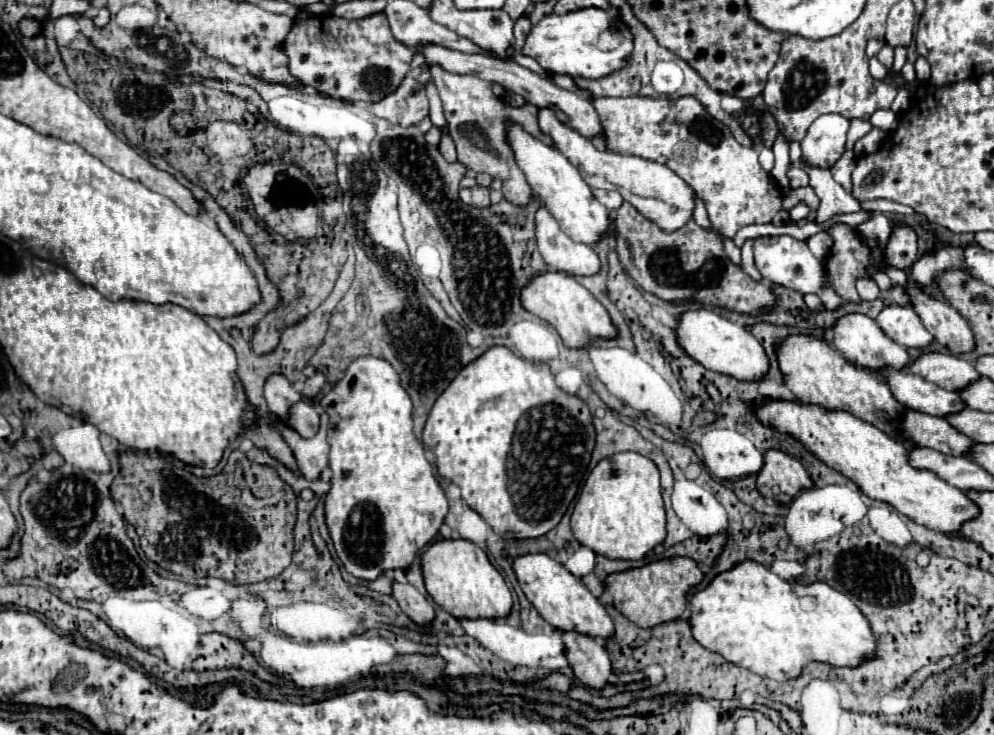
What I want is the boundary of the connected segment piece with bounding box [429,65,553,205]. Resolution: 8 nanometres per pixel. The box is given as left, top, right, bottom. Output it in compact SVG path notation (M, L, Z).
M431 65L431 79L435 87L439 89L439 97L443 101L443 111L449 127L449 135L455 141L457 147L457 161L465 167L473 169L475 173L489 173L493 179L503 181L503 195L515 205L525 205L531 199L531 187L525 181L525 175L515 165L513 151L507 145L505 139L505 121L513 121L523 125L533 137L543 139L547 145L553 145L547 135L539 131L537 125L537 107L535 105L521 105L521 107L509 107L503 105L499 97L493 95L491 83L483 81L473 75L457 75L441 69L439 65Z

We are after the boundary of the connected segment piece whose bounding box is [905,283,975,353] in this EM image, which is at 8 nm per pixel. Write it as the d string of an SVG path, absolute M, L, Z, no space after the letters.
M911 283L905 287L913 311L919 315L923 327L953 353L965 353L975 347L973 333L967 321L943 299L931 297L921 285Z

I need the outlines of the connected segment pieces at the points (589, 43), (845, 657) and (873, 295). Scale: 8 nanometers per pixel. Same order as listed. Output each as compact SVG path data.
M597 7L577 9L565 15L551 13L543 17L531 29L523 47L523 53L533 57L543 69L583 79L605 79L617 69L623 69L629 59L623 57L623 51L625 55L631 55L633 51L631 29L619 15Z
M743 561L729 571L719 573L703 591L689 597L687 609L691 611L689 625L693 639L699 645L723 655L727 661L739 667L775 681L797 677L801 667L809 661L823 661L835 667L855 667L871 659L875 651L875 637L869 623L847 595L821 581L809 585L785 581L757 561Z
M861 277L861 281L857 281L857 293L861 299L877 299L879 297L879 287L873 279L867 279L867 277Z

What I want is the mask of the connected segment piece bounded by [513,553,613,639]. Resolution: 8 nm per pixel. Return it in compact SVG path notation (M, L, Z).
M529 553L525 557L517 557L517 561L513 561L513 571L529 603L555 629L573 629L603 639L613 635L613 621L607 615L605 607L589 593L589 589L579 577L573 577L573 573L569 573L561 563L553 561L547 553Z

